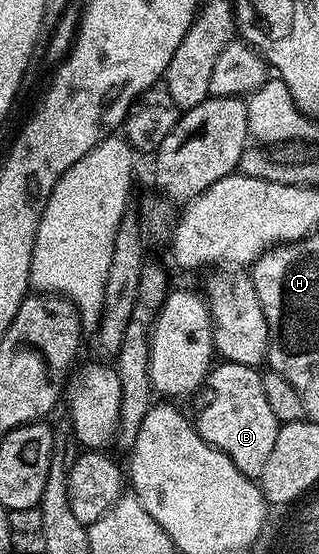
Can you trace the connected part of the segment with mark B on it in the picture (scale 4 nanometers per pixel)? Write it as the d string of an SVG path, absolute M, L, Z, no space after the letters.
M219 362L211 366L210 374L206 376L204 386L197 392L196 400L202 408L198 411L198 416L193 416L194 427L216 449L220 449L250 479L261 480L264 473L264 464L267 463L269 455L272 453L272 445L276 445L276 433L279 429L279 421L272 414L272 408L264 398L264 385L258 367L249 367L239 363Z

